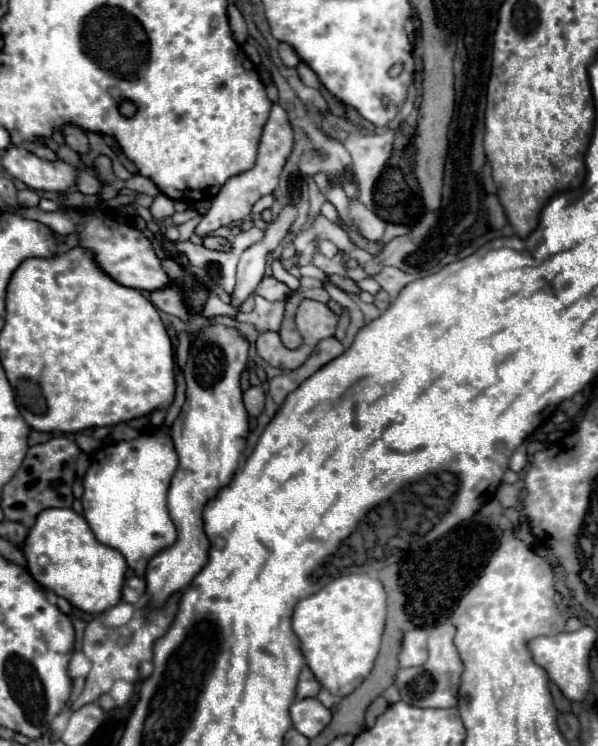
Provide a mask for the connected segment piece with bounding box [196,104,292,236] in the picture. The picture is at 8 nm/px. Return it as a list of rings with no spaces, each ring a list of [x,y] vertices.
[[[274,104],[270,110],[270,118],[264,124],[264,134],[260,140],[260,150],[258,150],[258,158],[256,158],[254,168],[226,180],[226,184],[220,188],[220,192],[212,198],[208,212],[202,216],[202,222],[196,228],[196,234],[208,236],[210,232],[218,230],[220,226],[246,220],[250,216],[254,202],[266,194],[272,194],[274,188],[278,186],[278,178],[280,178],[280,172],[282,172],[282,168],[290,156],[290,150],[292,150],[292,126],[288,122],[284,108]]]

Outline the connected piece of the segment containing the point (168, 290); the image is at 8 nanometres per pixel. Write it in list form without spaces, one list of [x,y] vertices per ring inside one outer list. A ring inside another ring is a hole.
[[[166,286],[162,290],[156,290],[156,292],[152,292],[150,298],[158,310],[162,310],[166,314],[174,314],[174,316],[182,318],[184,322],[188,322],[188,310],[184,308],[180,290],[176,286]]]

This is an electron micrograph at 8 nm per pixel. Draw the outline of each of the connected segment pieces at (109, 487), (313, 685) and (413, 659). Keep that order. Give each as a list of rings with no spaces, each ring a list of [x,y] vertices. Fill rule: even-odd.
[[[164,426],[144,432],[134,440],[102,446],[84,476],[82,508],[98,542],[124,554],[128,566],[144,576],[148,560],[176,542],[176,528],[168,516],[166,492],[176,470],[176,450]]]
[[[304,666],[302,672],[300,672],[300,680],[298,680],[298,688],[296,688],[296,698],[298,698],[298,700],[310,698],[310,696],[316,696],[318,692],[320,692],[318,680],[316,680],[314,674],[310,672],[310,668]]]
[[[422,628],[410,630],[406,632],[404,640],[402,640],[402,652],[400,652],[400,666],[408,668],[408,666],[420,666],[424,664],[428,652],[426,652],[426,632]]]

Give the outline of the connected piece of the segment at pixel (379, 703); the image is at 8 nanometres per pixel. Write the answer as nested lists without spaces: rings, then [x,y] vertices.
[[[376,698],[376,700],[368,706],[368,710],[366,710],[366,726],[372,728],[372,724],[376,722],[376,718],[378,718],[386,708],[388,708],[388,702],[386,702],[384,698]]]

